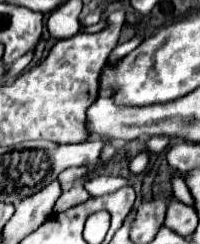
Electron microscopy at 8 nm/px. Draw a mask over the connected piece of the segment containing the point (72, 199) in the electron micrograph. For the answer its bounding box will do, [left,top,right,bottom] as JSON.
[54,183,92,213]

